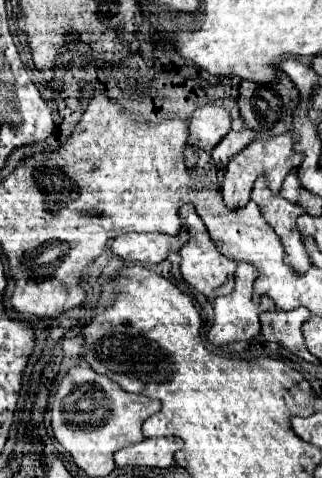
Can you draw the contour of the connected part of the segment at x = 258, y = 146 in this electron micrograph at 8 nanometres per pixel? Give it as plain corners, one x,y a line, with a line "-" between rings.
281,134
281,136
273,136
269,140
255,140
251,142
247,148
243,148
237,156
233,156
225,168
225,182
223,182
223,200
225,206
229,210
237,210
241,206
245,206
249,202
249,194
253,190
255,180
265,174
267,176
267,186
273,194
279,194
279,188
283,184
283,178
299,166
299,162
303,160
303,154
297,154
293,150
293,140
291,134

